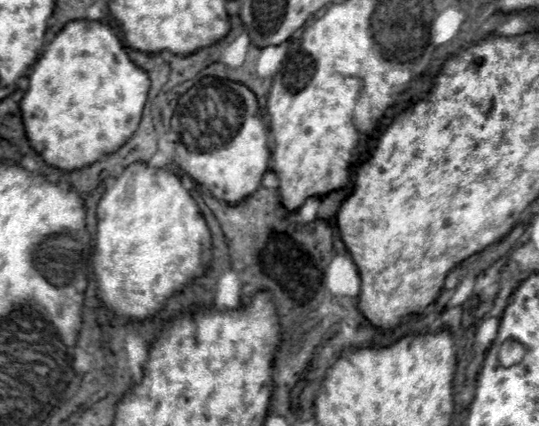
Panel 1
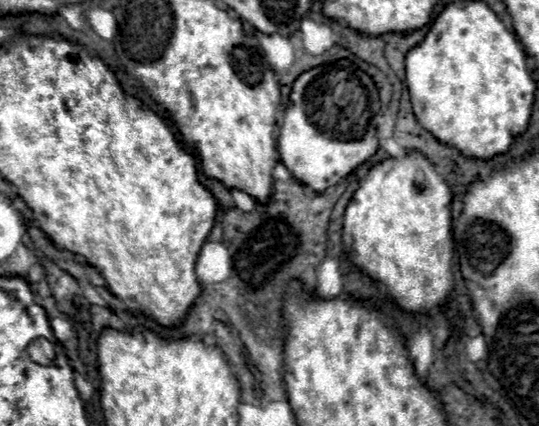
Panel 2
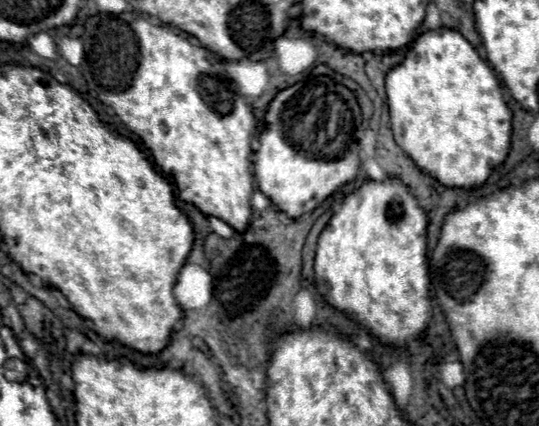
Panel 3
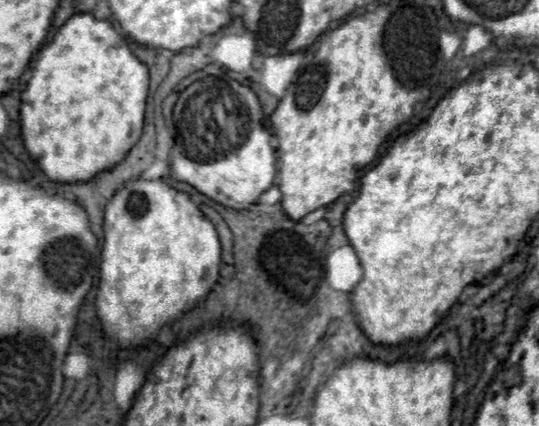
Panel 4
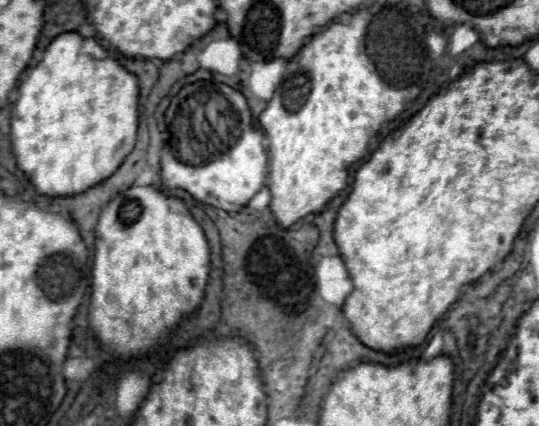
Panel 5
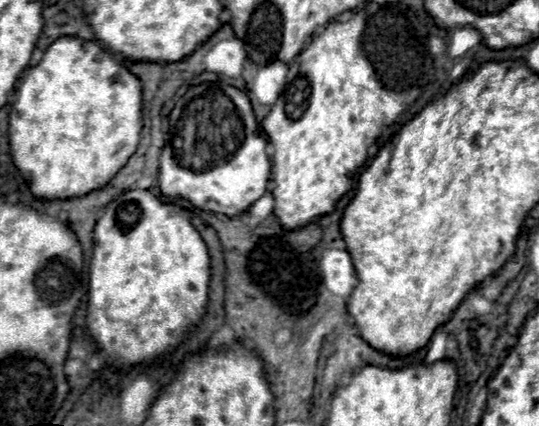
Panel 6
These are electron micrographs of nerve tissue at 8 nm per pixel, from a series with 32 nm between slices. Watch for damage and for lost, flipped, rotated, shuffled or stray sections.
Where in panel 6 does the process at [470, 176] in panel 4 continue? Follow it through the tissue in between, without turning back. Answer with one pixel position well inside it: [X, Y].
[439, 205]

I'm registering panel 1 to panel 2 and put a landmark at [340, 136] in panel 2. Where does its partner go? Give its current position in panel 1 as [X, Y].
[208, 149]

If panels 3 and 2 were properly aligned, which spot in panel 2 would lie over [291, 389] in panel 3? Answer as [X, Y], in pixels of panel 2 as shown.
[311, 368]

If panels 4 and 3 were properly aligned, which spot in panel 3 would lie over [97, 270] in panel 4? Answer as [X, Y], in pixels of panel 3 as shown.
[434, 284]

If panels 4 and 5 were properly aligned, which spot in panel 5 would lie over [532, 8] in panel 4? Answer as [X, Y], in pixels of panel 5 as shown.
[521, 1]

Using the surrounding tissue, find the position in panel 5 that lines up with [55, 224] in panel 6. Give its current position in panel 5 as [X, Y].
[57, 224]

